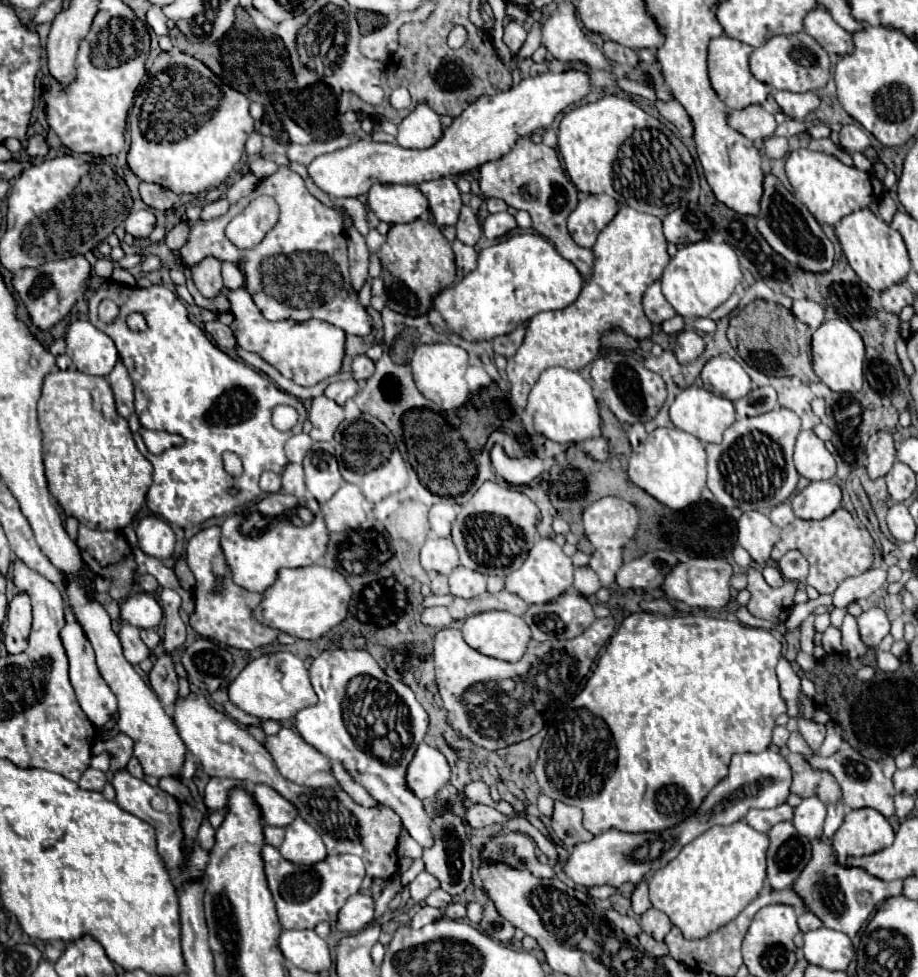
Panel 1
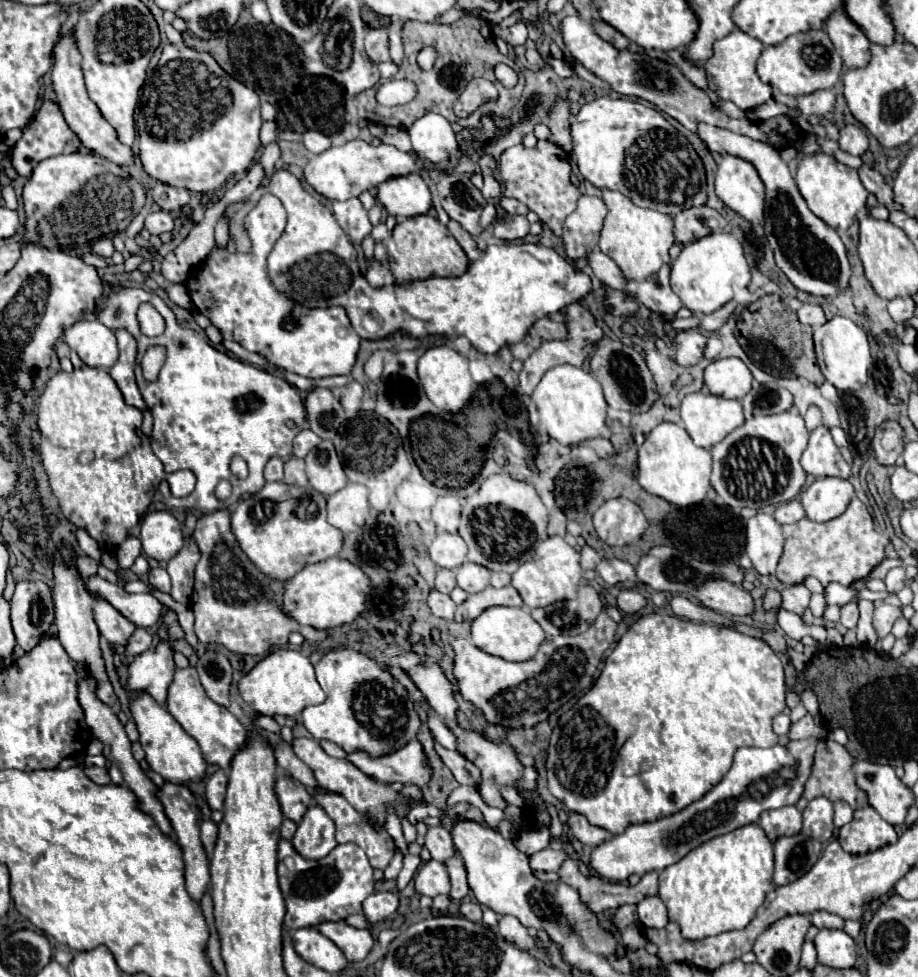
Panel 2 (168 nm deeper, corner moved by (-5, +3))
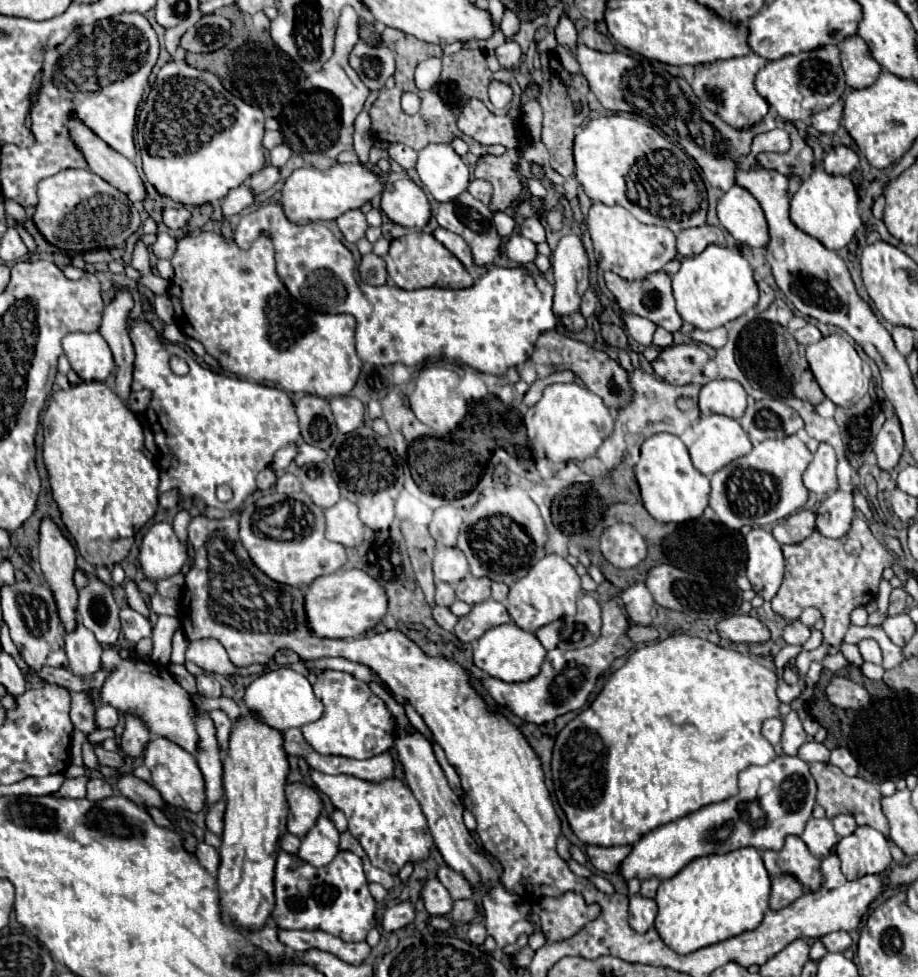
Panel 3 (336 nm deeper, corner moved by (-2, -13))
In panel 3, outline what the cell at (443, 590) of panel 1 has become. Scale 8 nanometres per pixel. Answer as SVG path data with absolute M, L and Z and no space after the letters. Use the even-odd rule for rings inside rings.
M437 580L437 594L435 594L435 602L437 602L439 606L451 606L455 600L457 600L457 596L455 596L455 588L453 588L451 584L447 584L447 582Z

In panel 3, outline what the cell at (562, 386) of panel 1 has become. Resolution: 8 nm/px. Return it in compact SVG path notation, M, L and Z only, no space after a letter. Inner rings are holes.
M551 384L543 398L533 406L537 438L545 446L545 454L553 462L585 460L595 456L605 438L613 434L613 416L603 400L579 384Z

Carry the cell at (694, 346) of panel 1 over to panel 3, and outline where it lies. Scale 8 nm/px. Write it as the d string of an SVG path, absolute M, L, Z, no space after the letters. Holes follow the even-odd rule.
M673 344L651 362L655 374L673 386L685 386L701 374L709 356L697 344Z

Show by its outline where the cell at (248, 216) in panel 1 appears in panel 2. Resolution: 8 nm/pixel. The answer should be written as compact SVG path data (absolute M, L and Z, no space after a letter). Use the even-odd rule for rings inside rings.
M264 194L254 210L248 212L244 218L244 230L252 242L252 250L248 254L230 254L226 250L212 250L208 258L204 260L202 268L194 268L190 278L186 280L188 294L196 306L198 312L206 314L212 324L222 332L226 340L234 340L242 344L250 352L262 354L270 364L280 366L288 372L296 372L306 378L324 378L324 376L334 376L334 374L350 374L354 362L356 362L356 352L360 344L360 336L354 332L344 308L304 308L274 290L268 270L266 270L266 258L280 238L280 234L286 228L286 212L280 200L274 194Z

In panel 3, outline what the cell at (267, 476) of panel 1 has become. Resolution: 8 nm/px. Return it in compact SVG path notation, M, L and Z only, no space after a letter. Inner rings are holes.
M265 468L265 470L261 470L261 472L257 474L257 488L259 488L261 492L269 490L275 482L277 482L277 478L275 478L275 474L273 474L271 468Z

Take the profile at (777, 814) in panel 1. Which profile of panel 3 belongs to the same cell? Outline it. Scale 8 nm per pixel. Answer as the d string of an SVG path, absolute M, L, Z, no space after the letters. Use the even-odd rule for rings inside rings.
M789 836L781 852L763 852L763 862L771 878L789 874L809 892L819 890L823 884L821 860L809 852L807 844L799 836Z

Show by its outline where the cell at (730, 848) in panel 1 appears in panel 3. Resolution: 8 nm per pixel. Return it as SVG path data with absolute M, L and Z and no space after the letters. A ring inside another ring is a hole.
M739 848L727 854L709 854L689 862L677 876L663 880L655 902L659 906L655 930L677 954L723 942L761 924L769 908L771 880L755 848Z

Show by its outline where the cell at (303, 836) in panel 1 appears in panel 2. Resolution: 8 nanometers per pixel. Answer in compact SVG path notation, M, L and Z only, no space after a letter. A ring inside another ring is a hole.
M310 806L292 838L294 850L308 860L320 860L336 848L334 824L320 806Z

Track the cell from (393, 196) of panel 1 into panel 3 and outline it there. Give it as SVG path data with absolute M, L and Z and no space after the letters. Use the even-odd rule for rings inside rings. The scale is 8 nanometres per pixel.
M403 178L385 186L381 210L395 224L419 230L429 222L431 216L431 204L427 194L411 178Z

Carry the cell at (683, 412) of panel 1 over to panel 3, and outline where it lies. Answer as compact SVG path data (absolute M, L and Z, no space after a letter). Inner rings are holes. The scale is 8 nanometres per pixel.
M719 414L701 416L699 422L693 426L693 432L695 432L695 440L689 446L689 454L691 454L691 460L693 460L695 468L705 476L711 476L713 472L721 470L729 462L733 462L733 460L751 452L751 440L747 436L747 432L733 418L719 416Z

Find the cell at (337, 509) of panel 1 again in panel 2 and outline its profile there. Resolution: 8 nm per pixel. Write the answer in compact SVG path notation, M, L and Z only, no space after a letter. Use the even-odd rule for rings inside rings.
M346 484L328 498L328 522L342 532L356 532L370 514L368 488L362 484Z

